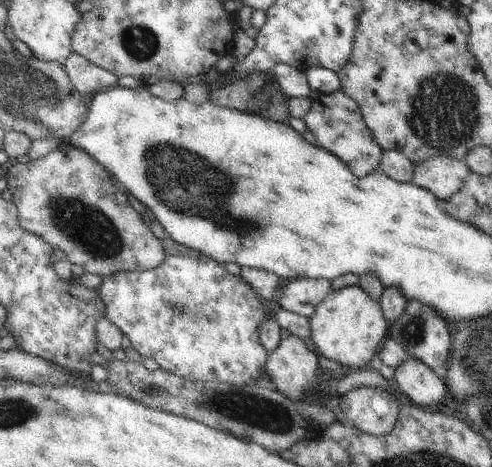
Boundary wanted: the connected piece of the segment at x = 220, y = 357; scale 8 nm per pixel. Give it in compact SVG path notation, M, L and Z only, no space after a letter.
M200 254L199 258L190 258L188 256L171 256L165 255L163 261L153 269L147 271L122 271L114 273L113 275L103 277L103 283L99 288L99 295L104 301L108 317L122 332L126 335L132 348L137 350L144 358L152 358L158 363L160 369L171 372L172 374L185 378L189 381L218 381L228 385L250 385L258 382L261 376L262 368L267 363L267 350L263 347L259 337L259 326L264 317L276 319L282 328L284 334L292 334L299 336L302 340L310 340L311 338L311 324L310 319L306 316L296 314L286 309L280 309L278 312L270 312L269 309L260 303L256 292L252 290L251 286L240 276L235 276L225 270L219 262L208 258L206 255Z

